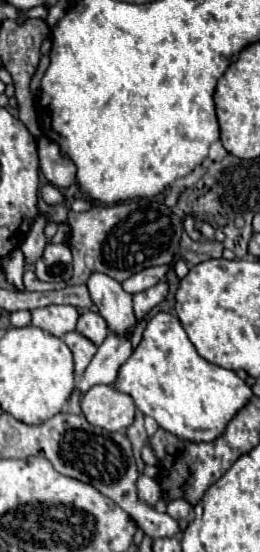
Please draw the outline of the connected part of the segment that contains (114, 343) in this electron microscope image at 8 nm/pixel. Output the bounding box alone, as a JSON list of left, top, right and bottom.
[78,333,130,393]

